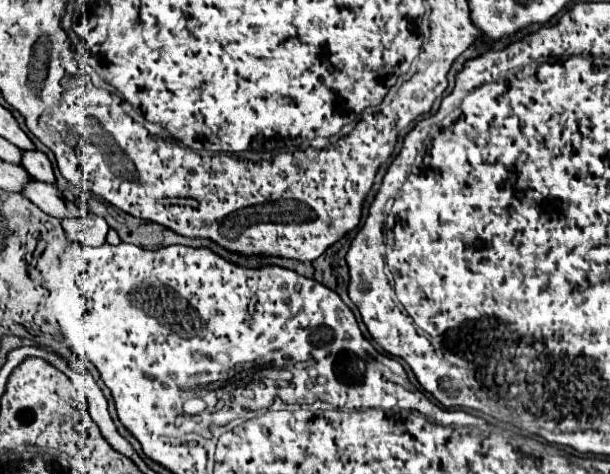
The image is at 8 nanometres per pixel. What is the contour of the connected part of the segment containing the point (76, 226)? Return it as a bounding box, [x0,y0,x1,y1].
[62,211,108,247]

